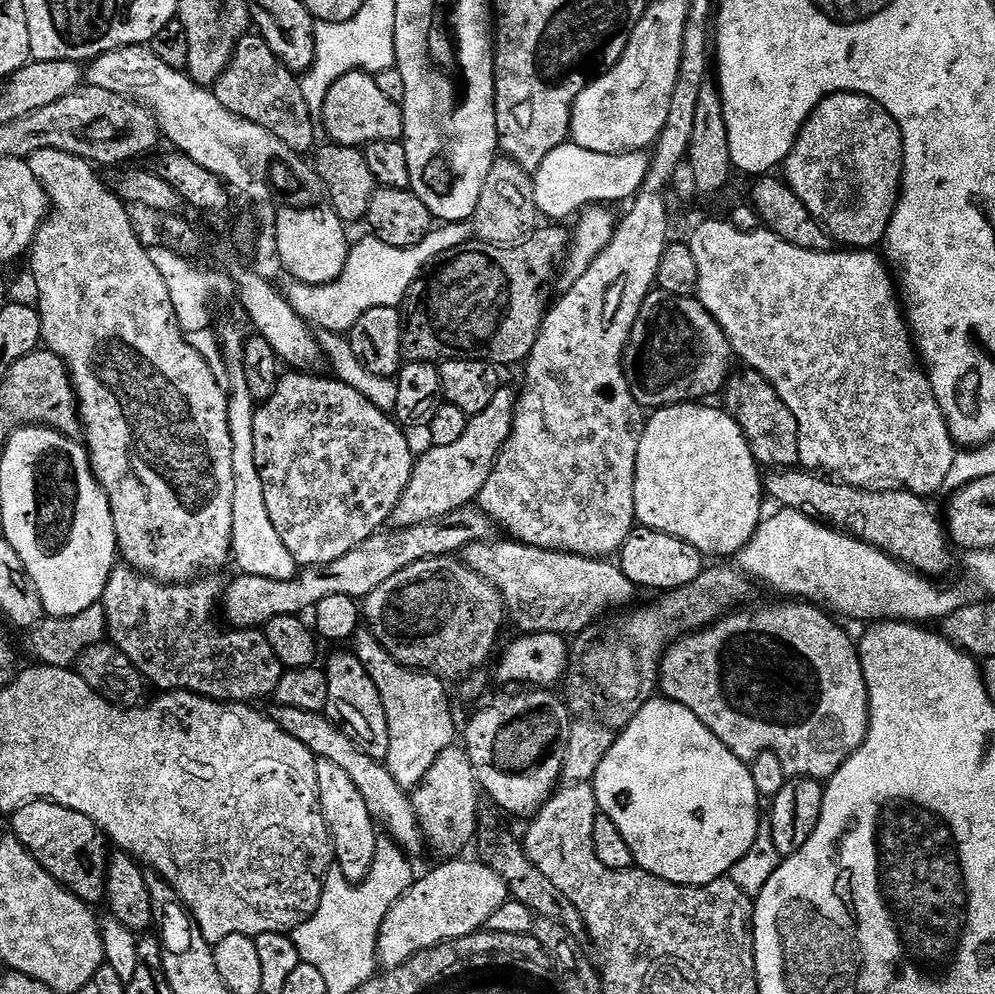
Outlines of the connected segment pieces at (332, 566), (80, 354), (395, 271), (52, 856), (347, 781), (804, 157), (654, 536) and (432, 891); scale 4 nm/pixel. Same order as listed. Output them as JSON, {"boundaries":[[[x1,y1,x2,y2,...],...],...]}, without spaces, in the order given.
{"boundaries":[[[479,506,459,508,422,526,389,527,375,532,370,538,366,538,366,542,354,546,350,554,342,554,342,558,334,562,307,565,303,570,297,571,292,580,258,578,258,574,237,575,237,580,225,587,222,612,224,608,224,616,233,629,260,630,279,616,300,616,307,608,308,611,315,609,322,598,330,598,334,594,349,596,351,600,360,602,374,590,378,590,378,586,382,586,386,578,394,578,398,570,406,570,406,566,414,566,414,562,461,553,466,546,470,546,470,542,493,539,492,531,492,519]],[[38,150,27,157,27,162,30,170,34,170,34,178,38,178,43,186,52,207,30,249,32,280,36,283,37,294,40,295,38,311,42,322,42,344,47,351,62,358,72,376,72,389,76,392,76,402,80,406,82,440,88,450,88,461,92,463,92,473,110,502,119,559,135,572,151,576,153,580,161,580,163,584,186,584,205,574,215,573,215,568,222,567,227,560,229,563,234,530,234,446,230,438,228,393,225,385,216,381,207,358,194,345,188,344,189,337,180,328,178,318,175,317,166,281,151,262,146,244,140,241,140,236,132,225,132,216,128,213,131,211,115,191,107,192,104,189,104,184,96,173,99,171,81,156,66,154,66,150]],[[444,222,433,227,422,242,413,248,395,248,386,246,378,237,364,234,360,241,353,243,348,249,346,266,342,266,342,274,329,284,289,283,286,295,290,306,308,325,320,332,347,334,351,332,354,322,366,314,366,310,374,310,378,306,400,308,405,303,412,283,420,273,432,263,438,254,446,250,454,250,458,246,469,243,470,228,464,222]],[[30,800,11,813,11,835,51,876,80,900,104,900,104,883,108,873,110,844,100,827,86,814,78,814,52,800]],[[317,759,316,773,322,814,332,836,335,867,342,870,342,874,351,884,361,884,372,873,378,843,378,825,373,820,370,810,366,810,366,802,362,794,358,794,358,786,354,786,352,779,346,775,346,770,334,766,334,762,329,760]],[[835,92,834,95,826,97,817,108,812,111,810,118,802,126,794,146,790,150,788,157,784,159,782,165,783,179,792,187,794,194,802,198,802,206,810,210,810,214,815,218,829,234,833,241,842,243,852,250,872,250,877,246,876,243,883,241,888,235,888,227,892,221,892,215,896,209,896,203,900,201,900,182,904,179,904,143,900,127,894,122,894,118,874,98,863,96,857,92]],[[637,526,620,547,618,563,622,574,626,574,626,578,630,578,637,589,653,588,656,594,663,594,694,582,694,578,704,572,706,557,694,546,690,546,690,542,682,542,682,538]],[[457,858,437,863,433,872,413,883,412,889,394,902,380,927,376,959,385,969,402,966,415,952,430,950,447,940,457,940,479,932,490,914,510,899,506,882,479,859]]]}

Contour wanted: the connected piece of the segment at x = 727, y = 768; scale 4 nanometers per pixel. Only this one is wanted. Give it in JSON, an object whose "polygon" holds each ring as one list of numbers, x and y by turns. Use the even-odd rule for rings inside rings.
{"polygon":[[667,698,648,700,646,706,642,706,642,710,638,710,636,717,617,735,616,741,610,746,610,754,606,754,606,758,602,758,602,766,598,766,594,787,597,809,608,816,610,822,618,826,622,838,626,838,626,843,630,845,630,850,636,859,635,867,639,871,649,872,666,882,675,884,702,886,727,877,733,866,742,858,742,854,746,854,746,850,754,846,754,838,758,834,758,826,762,819,760,813,762,797,754,786,751,767,745,761,738,759,729,748,722,746,720,739,688,707]]}

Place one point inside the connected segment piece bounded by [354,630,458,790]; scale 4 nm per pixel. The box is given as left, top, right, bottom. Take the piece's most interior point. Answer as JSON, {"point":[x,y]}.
{"point":[420,721]}

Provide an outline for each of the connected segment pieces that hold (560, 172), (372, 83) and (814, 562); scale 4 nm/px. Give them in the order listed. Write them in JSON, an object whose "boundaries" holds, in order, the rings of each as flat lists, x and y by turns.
{"boundaries":[[[565,142,558,146,558,150,550,150,546,158,536,167,534,179,536,189,536,210,541,217,549,216,547,219,552,222,564,222,567,216,575,217,589,206,613,206,619,200,628,202,635,197,648,173,649,157,643,151,638,152,615,152,614,154,598,154,594,150,586,150,582,146]],[[351,72,338,78,338,82,334,82,334,86,330,86,330,94,326,94,326,102,322,106,322,118,324,119,323,135,328,135,325,137,334,144,363,149,365,144,403,141,404,139,403,107,390,102,390,98,386,98,386,94,382,94,376,77,371,72]],[[780,508,773,516,768,514,761,519,754,538,750,538,750,542,746,542,746,546,738,554,739,560,739,571,753,581,761,580,762,583,769,584,774,591,784,595,781,597,819,602,829,609,837,608,844,616,853,616,856,620,868,620,867,622,942,622,970,600,966,589,939,588,935,579,913,572,911,568,899,564,893,556,887,556,873,544,856,540,853,536,789,508]]]}

